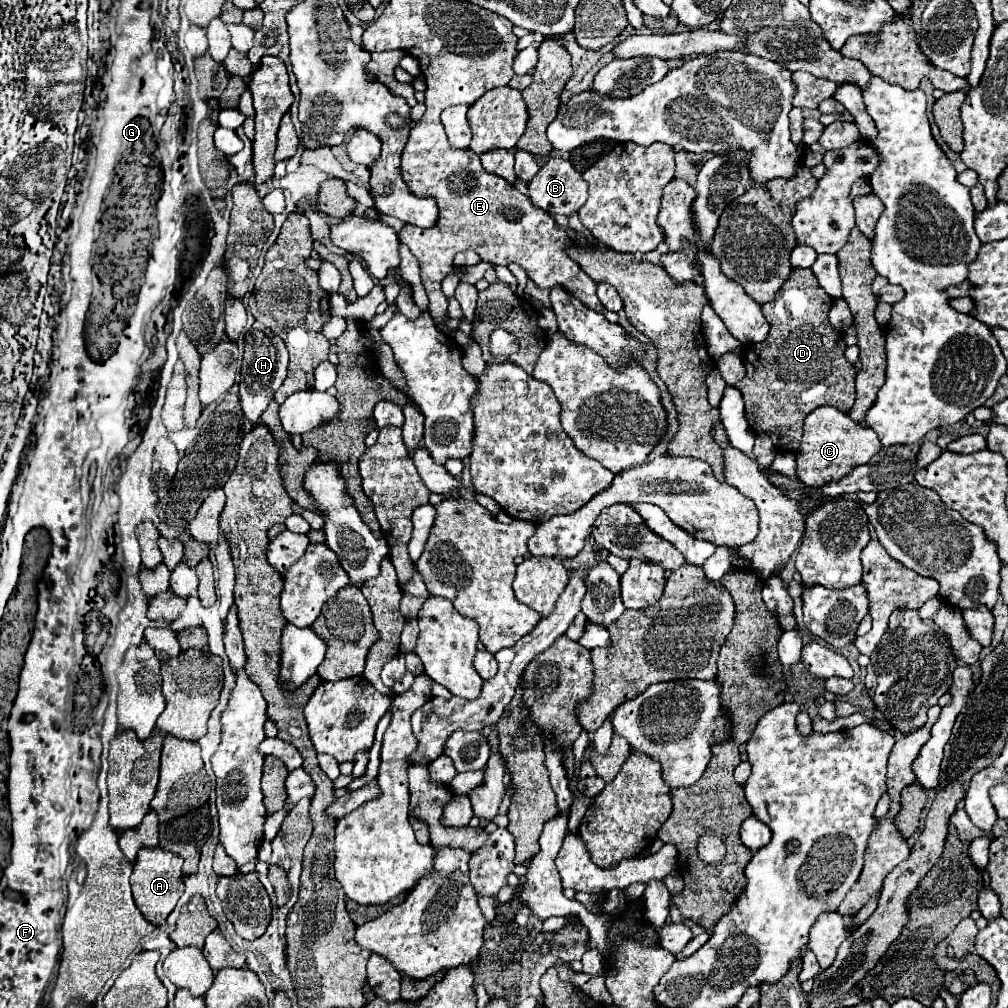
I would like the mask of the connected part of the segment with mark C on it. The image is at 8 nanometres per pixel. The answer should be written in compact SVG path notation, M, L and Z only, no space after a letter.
M819 407L805 419L803 439L797 453L797 477L805 485L823 485L827 481L837 481L853 467L867 463L875 453L879 453L879 449L881 441L871 427L857 425L847 413L841 413L835 407Z

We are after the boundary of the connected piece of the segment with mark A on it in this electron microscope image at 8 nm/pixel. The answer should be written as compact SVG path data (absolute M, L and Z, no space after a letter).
M143 847L137 853L137 859L133 863L133 875L131 875L131 891L133 891L135 905L139 907L143 917L153 925L165 925L169 913L175 909L179 897L183 895L181 865L183 865L181 857L169 851L163 851L159 847L155 849Z

